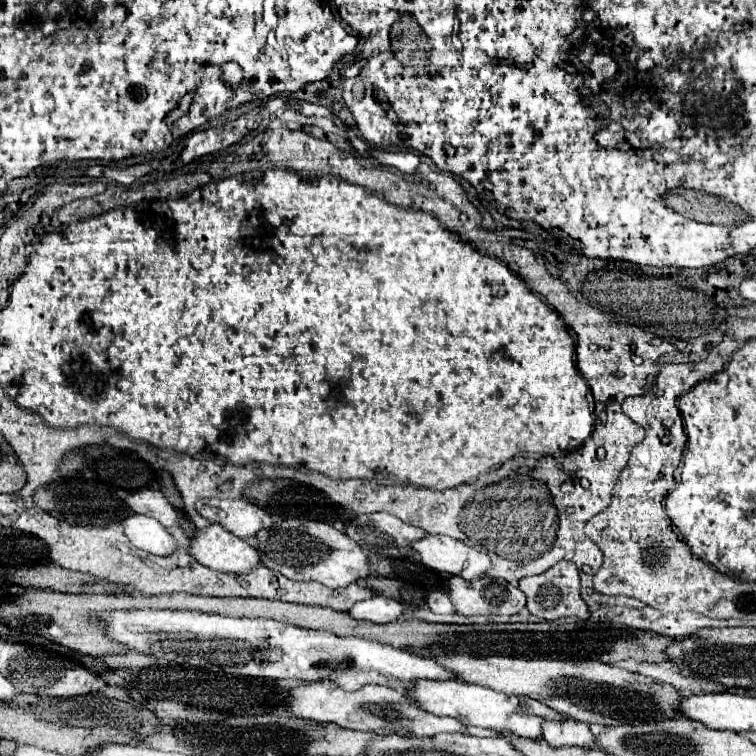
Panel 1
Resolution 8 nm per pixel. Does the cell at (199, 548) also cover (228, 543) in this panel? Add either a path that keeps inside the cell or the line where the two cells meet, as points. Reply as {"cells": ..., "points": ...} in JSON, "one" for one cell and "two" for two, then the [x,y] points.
{"cells":"one","points":[[214,545]]}

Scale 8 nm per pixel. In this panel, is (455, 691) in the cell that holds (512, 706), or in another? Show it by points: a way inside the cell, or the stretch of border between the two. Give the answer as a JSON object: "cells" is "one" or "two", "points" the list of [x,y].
{"cells":"one","points":[[484,709]]}

